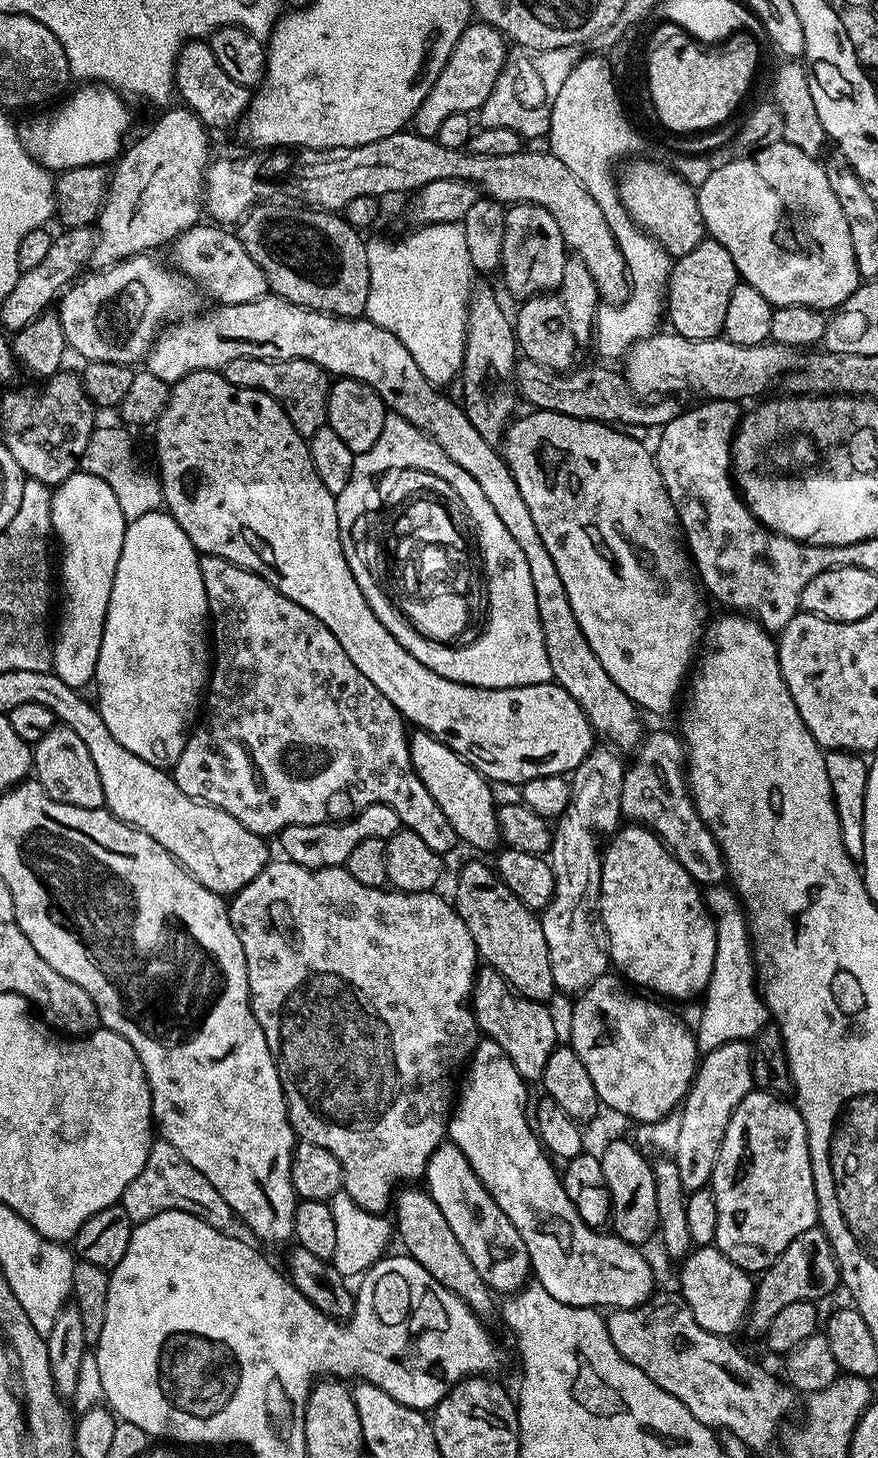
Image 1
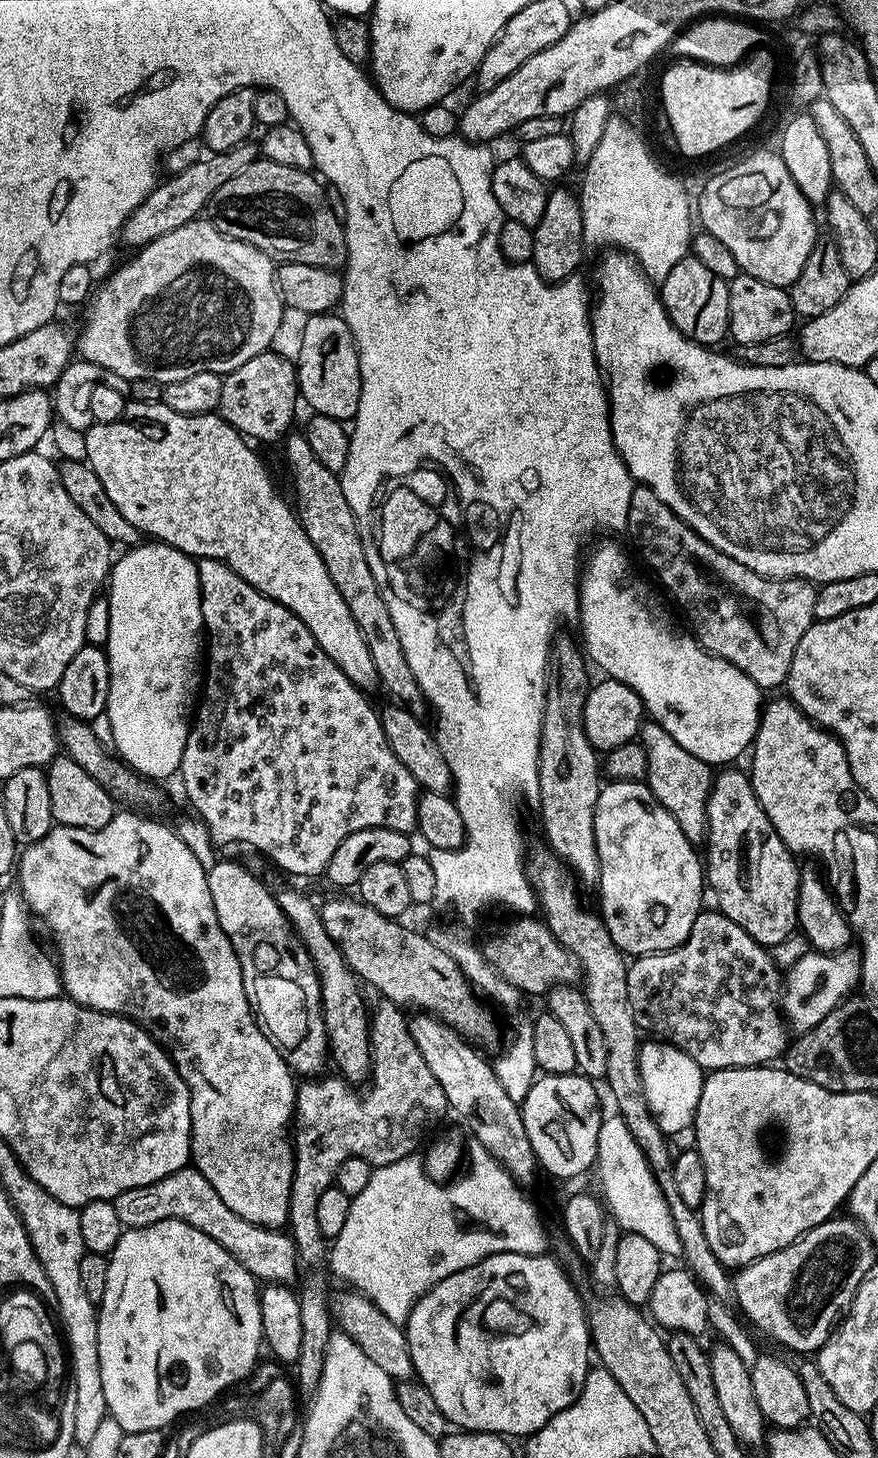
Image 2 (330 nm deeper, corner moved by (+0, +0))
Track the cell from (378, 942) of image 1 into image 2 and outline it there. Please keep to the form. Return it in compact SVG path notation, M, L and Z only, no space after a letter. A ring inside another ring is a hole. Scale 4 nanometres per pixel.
M224 858L217 859L216 865L207 873L210 898L214 898L214 914L218 914L226 938L230 938L238 954L244 989L252 1001L260 1027L268 1033L278 1054L282 1054L297 1077L315 1077L330 1053L320 1005L320 983L304 943L278 906L273 889L268 889L254 873Z

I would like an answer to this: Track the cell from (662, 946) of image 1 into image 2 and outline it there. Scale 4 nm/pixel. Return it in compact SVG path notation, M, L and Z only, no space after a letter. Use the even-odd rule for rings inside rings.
M644 782L605 783L598 794L594 814L594 834L600 863L600 908L610 938L629 957L647 956L650 952L669 952L692 932L696 916L702 910L700 899L706 896L706 868L699 851L682 834L682 826L654 798Z

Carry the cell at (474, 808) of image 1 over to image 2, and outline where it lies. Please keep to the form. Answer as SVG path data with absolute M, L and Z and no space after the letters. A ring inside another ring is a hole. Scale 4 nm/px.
M132 402L129 405L121 420L112 420L109 424L93 423L92 427L84 433L86 438L86 463L94 470L94 474L102 482L106 494L110 496L110 501L114 502L127 522L141 530L153 528L156 531L155 539L159 543L174 546L188 556L206 560L220 560L226 566L230 566L230 570L234 570L246 582L250 582L250 586L254 586L261 594L289 608L304 623L306 630L310 630L310 634L314 634L314 638L318 642L318 646L322 646L326 658L330 658L330 662L334 662L334 666L338 666L338 670L342 670L342 674L346 674L346 678L350 678L352 684L355 684L361 690L377 687L374 658L370 658L370 650L366 650L366 638L362 638L362 630L358 630L358 622L354 622L354 618L350 615L350 609L346 607L346 602L342 599L342 594L338 594L338 586L334 586L330 573L326 570L326 562L322 562L322 554L318 554L318 550L314 550L314 542L310 542L310 538L306 538L306 530L301 526L293 505L289 501L287 504L280 497L275 482L268 477L267 466L256 457L255 450L251 448L253 445L240 435L237 428L227 424L216 412L208 412L205 416L187 416L170 410L170 406L166 406L162 402L158 404Z

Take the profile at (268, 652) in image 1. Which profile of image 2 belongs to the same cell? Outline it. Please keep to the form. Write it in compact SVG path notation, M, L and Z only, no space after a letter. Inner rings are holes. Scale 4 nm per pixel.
M201 559L197 563L198 582L200 583L200 605L206 633L206 675L202 680L202 695L194 712L194 723L189 727L186 738L186 750L182 750L182 762L178 780L184 783L184 796L192 803L191 810L200 818L212 836L216 846L221 844L249 844L260 852L265 852L289 877L302 876L311 878L327 873L330 858L334 858L334 850L344 838L350 838L358 830L367 828L389 828L409 834L416 832L416 802L418 785L416 779L394 758L394 750L390 750L390 742L386 742L386 734L382 730L379 711L367 700L365 693L326 658L322 646L306 630L306 626L286 606L276 600L264 596L250 582L246 582L230 566L220 560Z

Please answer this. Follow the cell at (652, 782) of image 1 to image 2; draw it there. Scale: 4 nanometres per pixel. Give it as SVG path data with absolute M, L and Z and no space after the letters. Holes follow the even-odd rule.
M728 766L715 773L712 782L712 793L708 799L708 834L706 849L702 856L706 865L706 884L716 895L719 911L728 916L750 938L765 946L781 943L797 931L796 911L798 910L798 882L801 865L796 864L797 857L784 845L782 838L774 830L762 802L752 789L752 781L747 771L739 772L736 766Z

